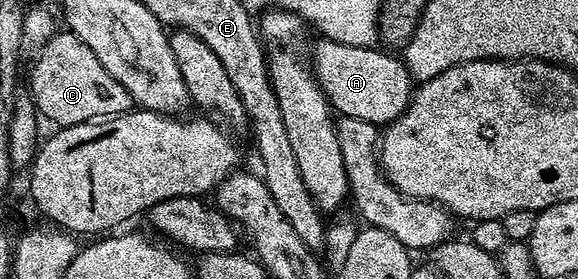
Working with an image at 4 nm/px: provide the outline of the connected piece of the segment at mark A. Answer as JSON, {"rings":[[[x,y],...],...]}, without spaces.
{"rings":[[[323,38],[317,39],[316,49],[310,52],[310,67],[328,96],[328,103],[340,116],[362,118],[377,126],[387,126],[407,110],[412,100],[414,81],[399,55],[379,52],[379,47],[346,46]]]}

